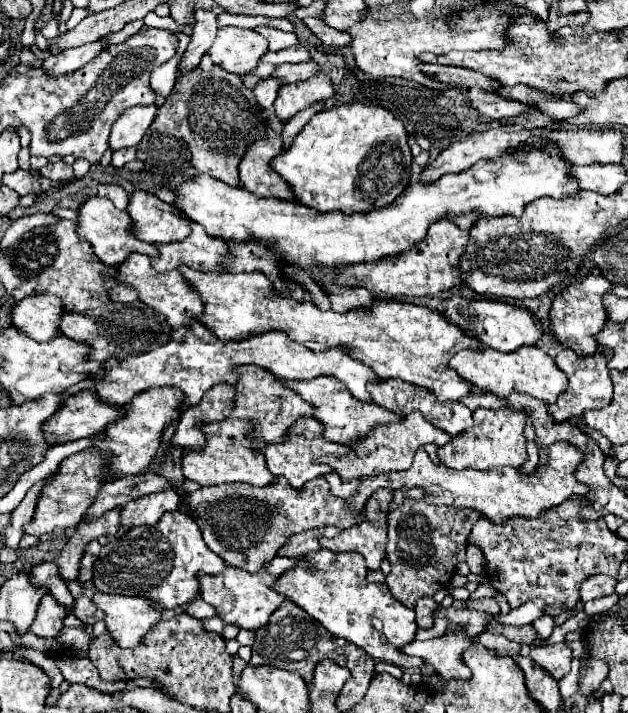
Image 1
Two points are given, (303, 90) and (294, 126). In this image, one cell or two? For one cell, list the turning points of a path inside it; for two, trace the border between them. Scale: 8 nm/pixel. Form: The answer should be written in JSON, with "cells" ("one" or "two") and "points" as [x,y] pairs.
{"cells":"two","points":[[283,124],[286,124],[296,113],[304,109],[313,107],[315,104],[326,104]]}

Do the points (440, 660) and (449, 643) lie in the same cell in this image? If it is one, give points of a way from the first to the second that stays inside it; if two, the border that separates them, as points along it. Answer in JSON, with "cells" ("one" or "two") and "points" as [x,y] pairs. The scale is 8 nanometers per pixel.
{"cells":"one","points":[[444,652]]}

